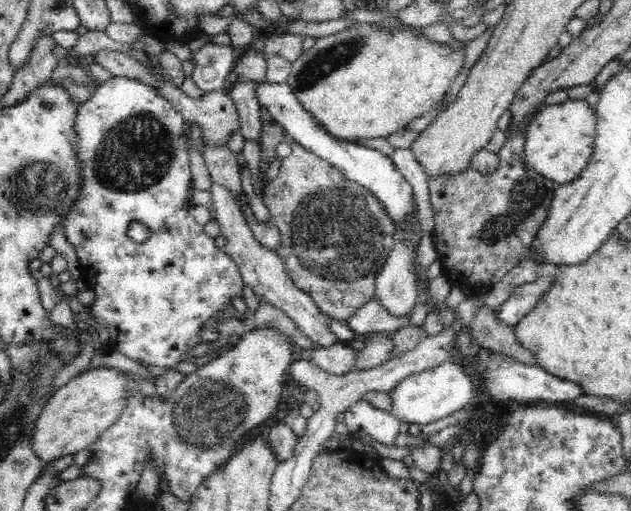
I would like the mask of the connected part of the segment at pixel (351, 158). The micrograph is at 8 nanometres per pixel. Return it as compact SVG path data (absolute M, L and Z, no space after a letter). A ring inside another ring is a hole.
M265 80L257 83L258 101L268 109L272 118L279 123L293 140L297 141L303 148L317 154L321 159L331 163L343 171L345 177L361 186L368 188L379 202L383 204L389 218L404 230L409 230L411 218L418 214L418 204L413 194L412 186L407 179L397 170L394 160L388 154L373 150L355 142L339 140L328 134L322 126L316 122L313 115L303 108L295 93L288 83L274 84Z

